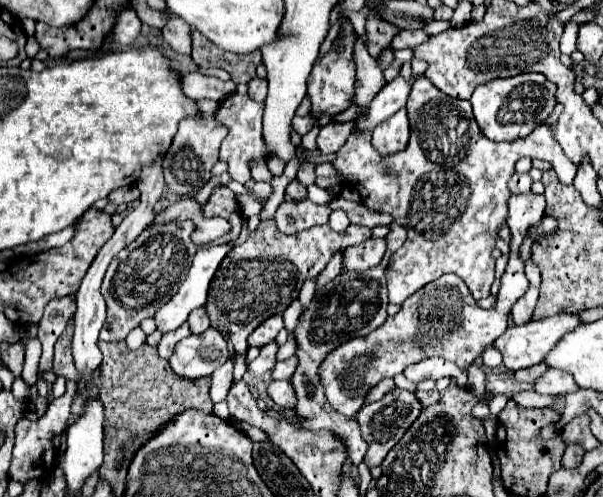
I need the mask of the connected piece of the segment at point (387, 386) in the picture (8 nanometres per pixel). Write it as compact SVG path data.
M383 379L375 389L371 389L369 393L369 397L367 397L367 401L365 403L371 403L371 401L379 401L381 397L385 397L389 391L393 391L397 385L395 385L395 381L393 379Z

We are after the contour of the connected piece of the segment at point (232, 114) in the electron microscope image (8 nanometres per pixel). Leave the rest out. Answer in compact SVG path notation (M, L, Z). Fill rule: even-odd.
M229 95L219 111L217 111L217 121L221 125L229 127L229 135L223 139L221 143L221 159L229 163L229 175L239 181L239 183L247 183L251 179L251 171L249 171L249 161L251 159L261 159L265 157L265 141L263 141L262 133L263 119L263 103L255 103L251 101L249 95Z

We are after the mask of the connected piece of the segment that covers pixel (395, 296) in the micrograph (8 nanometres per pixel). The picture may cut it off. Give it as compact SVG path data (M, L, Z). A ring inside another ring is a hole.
M425 75L413 81L413 89L407 101L407 111L411 121L411 139L403 151L381 157L371 145L371 131L351 129L351 135L347 137L345 145L337 151L337 157L333 159L335 171L341 175L343 181L349 181L361 193L361 201L369 209L393 215L395 221L407 229L407 241L391 257L385 271L389 301L401 305L409 295L413 295L415 291L419 291L421 287L439 279L445 273L459 275L477 301L489 297L491 295L489 289L495 275L495 259L491 257L491 251L495 247L499 225L507 221L507 199L511 195L507 181L513 175L515 163L521 157L548 161L557 173L559 181L564 185L573 183L577 167L567 158L559 143L553 139L553 133L545 125L539 125L535 131L531 131L531 135L523 139L515 139L515 143L507 143L507 141L495 143L487 139L479 131L473 119L471 103L443 95L427 81Z

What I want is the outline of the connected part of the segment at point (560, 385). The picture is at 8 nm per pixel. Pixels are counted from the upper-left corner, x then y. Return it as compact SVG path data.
M547 369L541 377L535 379L533 389L541 395L565 395L579 389L573 375L559 371L559 369Z

